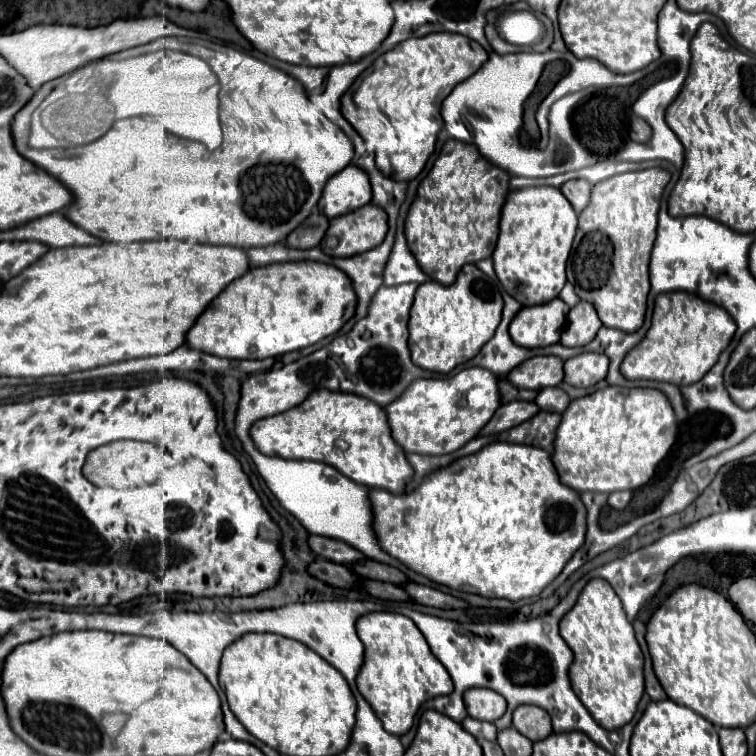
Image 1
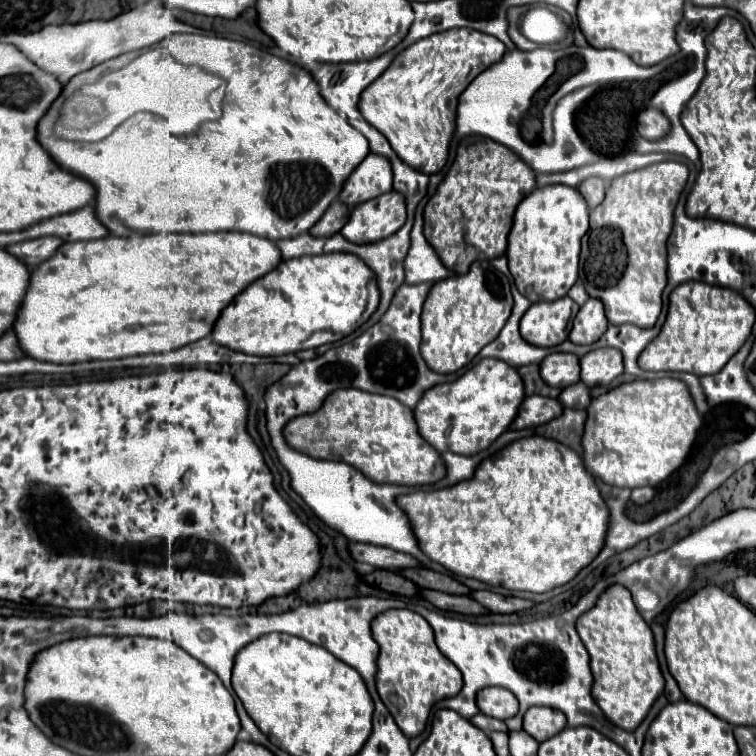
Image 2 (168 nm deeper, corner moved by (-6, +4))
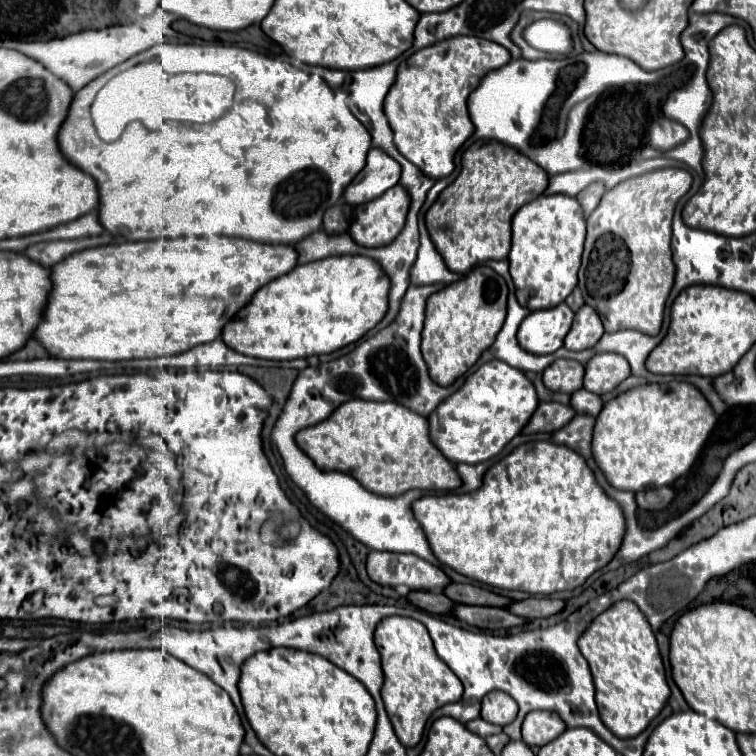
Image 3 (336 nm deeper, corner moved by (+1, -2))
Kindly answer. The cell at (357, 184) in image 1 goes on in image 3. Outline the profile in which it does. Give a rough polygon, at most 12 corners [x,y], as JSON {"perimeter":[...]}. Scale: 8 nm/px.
{"perimeter":[[382,150],[344,190],[346,204],[366,204],[396,186],[400,166]]}

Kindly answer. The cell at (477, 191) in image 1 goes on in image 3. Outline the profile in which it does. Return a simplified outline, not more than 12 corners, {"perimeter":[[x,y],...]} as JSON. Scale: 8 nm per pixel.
{"perimeter":[[494,140],[462,154],[424,220],[448,270],[510,252],[548,174]]}

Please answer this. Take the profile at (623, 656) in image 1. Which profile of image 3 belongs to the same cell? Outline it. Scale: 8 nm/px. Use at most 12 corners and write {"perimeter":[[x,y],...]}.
{"perimeter":[[618,600],[578,638],[602,722],[638,736],[670,696],[654,632]]}

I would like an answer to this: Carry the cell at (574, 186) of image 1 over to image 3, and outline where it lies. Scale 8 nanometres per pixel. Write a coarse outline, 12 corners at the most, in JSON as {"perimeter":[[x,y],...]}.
{"perimeter":[[602,182],[586,186],[576,196],[584,216],[598,206],[606,192]]}

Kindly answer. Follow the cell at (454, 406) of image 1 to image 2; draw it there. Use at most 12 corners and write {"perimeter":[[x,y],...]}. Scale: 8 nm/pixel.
{"perimeter":[[483,358],[423,394],[419,434],[473,456],[515,420],[517,368]]}

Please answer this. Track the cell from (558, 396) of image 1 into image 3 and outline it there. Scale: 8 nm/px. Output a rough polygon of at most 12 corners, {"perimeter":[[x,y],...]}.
{"perimeter":[[584,388],[570,396],[576,414],[596,416],[602,400]]}

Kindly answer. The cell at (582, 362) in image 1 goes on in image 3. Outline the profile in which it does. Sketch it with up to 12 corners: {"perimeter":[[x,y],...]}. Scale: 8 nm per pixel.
{"perimeter":[[594,354],[584,368],[584,388],[612,392],[630,376],[626,358]]}

